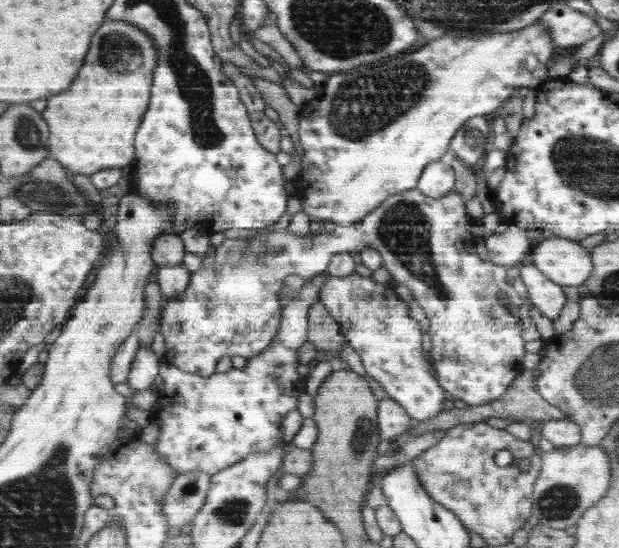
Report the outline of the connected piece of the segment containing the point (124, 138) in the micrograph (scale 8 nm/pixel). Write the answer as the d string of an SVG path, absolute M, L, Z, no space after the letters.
M108 20L104 28L96 34L92 52L88 54L88 64L82 68L80 78L68 92L52 96L48 108L43 112L51 128L52 157L58 158L68 172L95 175L110 168L124 168L134 165L137 155L137 136L144 117L151 107L155 72L159 67L160 51L155 40L143 29L128 21Z

